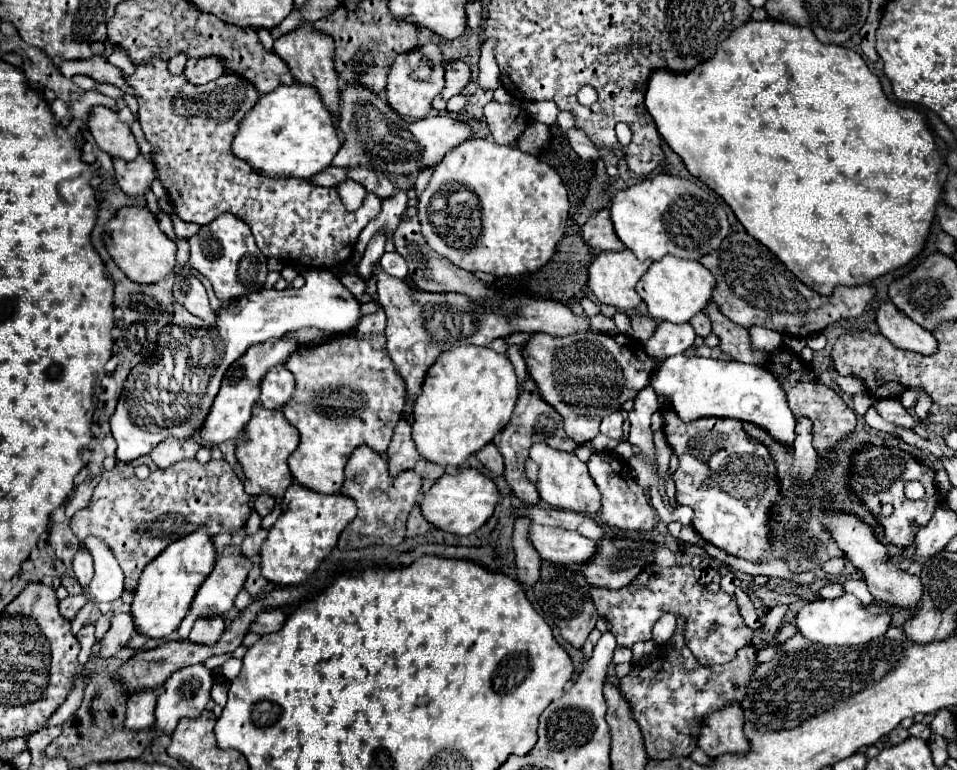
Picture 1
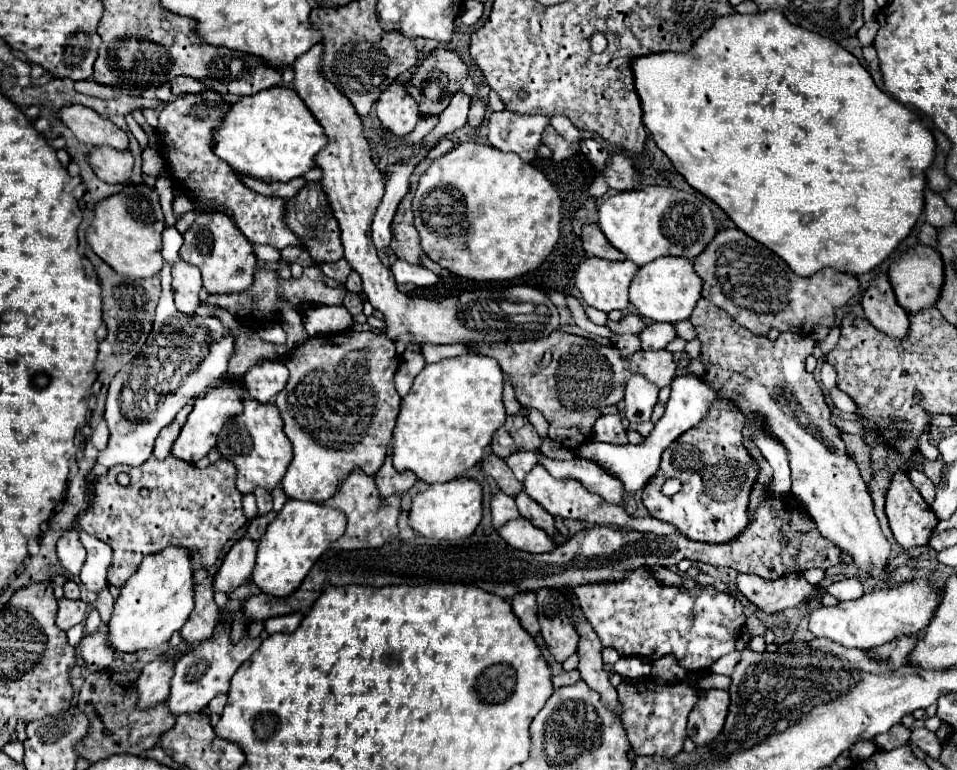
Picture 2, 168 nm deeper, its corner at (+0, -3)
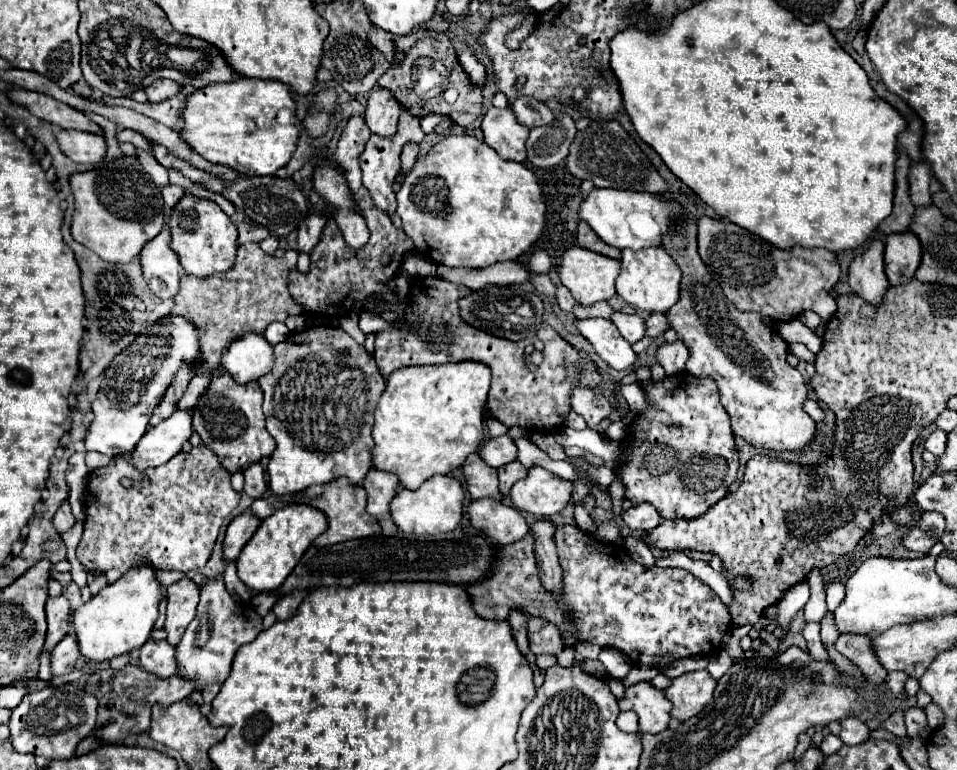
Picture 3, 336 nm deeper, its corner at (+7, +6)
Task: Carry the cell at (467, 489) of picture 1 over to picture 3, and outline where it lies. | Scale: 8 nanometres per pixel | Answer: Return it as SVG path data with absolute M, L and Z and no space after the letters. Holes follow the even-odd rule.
M434 476L426 480L418 490L406 490L400 488L396 498L390 504L392 520L398 524L402 532L410 534L440 534L440 532L452 532L460 520L462 520L462 508L464 508L464 488L462 482L454 476Z

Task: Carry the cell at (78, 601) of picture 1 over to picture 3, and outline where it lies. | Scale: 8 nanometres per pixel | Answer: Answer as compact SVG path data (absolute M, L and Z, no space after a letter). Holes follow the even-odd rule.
M66 596L48 598L46 618L48 618L48 632L46 632L44 648L50 650L70 630L70 602L68 602L68 598Z

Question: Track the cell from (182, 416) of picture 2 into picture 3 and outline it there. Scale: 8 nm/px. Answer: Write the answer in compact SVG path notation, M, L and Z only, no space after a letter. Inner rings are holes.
M244 244L238 248L238 258L232 270L214 274L210 278L196 278L190 274L182 276L180 292L174 298L174 308L170 314L180 314L198 326L202 354L198 356L198 362L182 368L176 374L172 386L166 390L162 402L154 410L150 426L160 424L176 410L176 404L180 396L186 392L186 386L194 374L208 372L220 364L222 352L232 340L240 338L246 332L262 334L270 322L284 322L290 316L302 314L302 310L294 306L294 298L290 298L290 290L286 286L290 270L296 270L296 260L298 260L296 250L288 250L284 258L274 258L264 254L260 244Z

